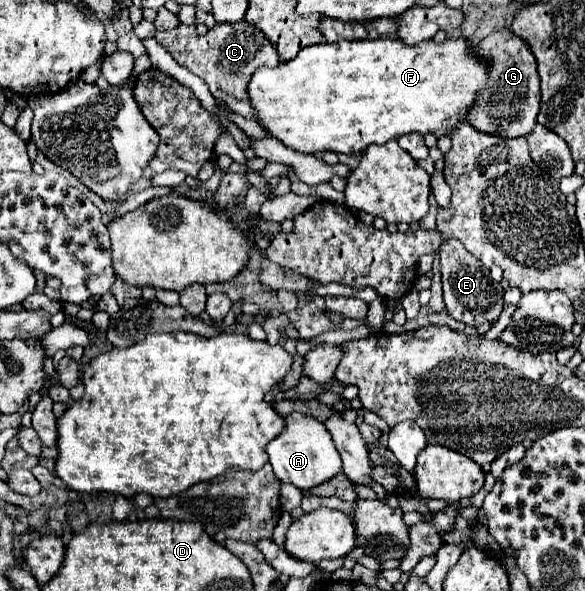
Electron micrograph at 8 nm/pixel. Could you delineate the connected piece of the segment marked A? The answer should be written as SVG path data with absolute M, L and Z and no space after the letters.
M293 412L285 416L285 430L265 446L275 476L299 490L311 490L341 472L341 456L327 432L327 428L307 414Z

